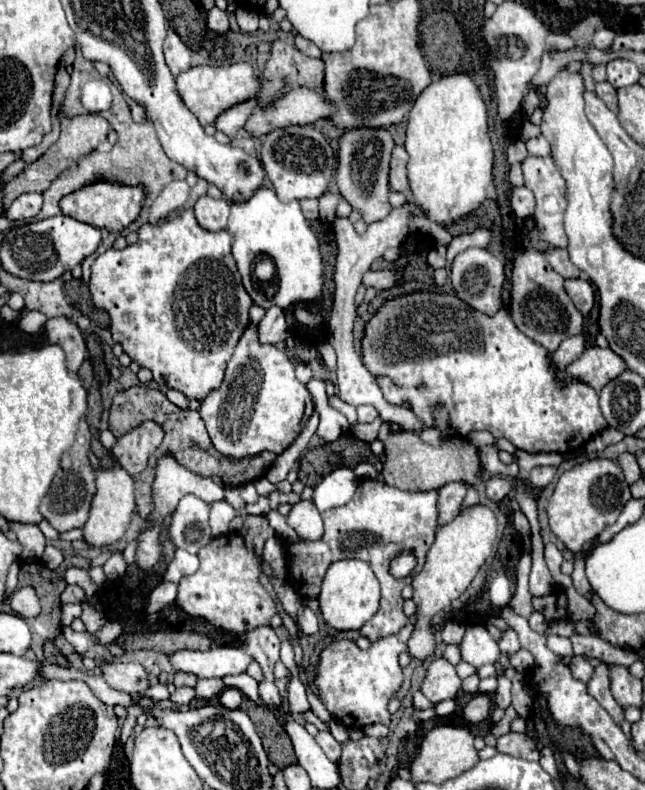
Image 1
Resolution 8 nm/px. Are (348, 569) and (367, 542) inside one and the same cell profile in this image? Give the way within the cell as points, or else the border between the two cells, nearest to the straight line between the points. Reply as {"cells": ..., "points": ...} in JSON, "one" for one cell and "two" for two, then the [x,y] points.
{"cells":"two","points":[[317,599],[321,592],[322,580],[328,568],[334,562],[345,559],[363,560],[374,571],[381,588],[379,610],[371,619]]}

